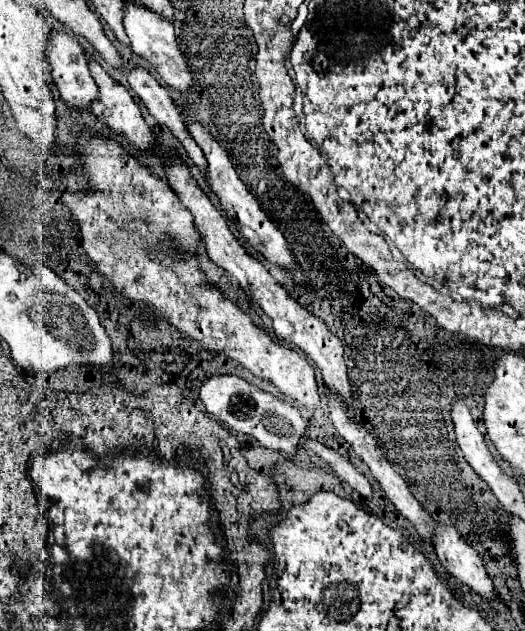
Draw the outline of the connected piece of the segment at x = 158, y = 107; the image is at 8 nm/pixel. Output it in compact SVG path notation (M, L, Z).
M139 64L133 66L133 70L129 70L127 82L129 82L131 92L135 92L135 94L143 100L143 104L145 104L147 110L149 110L149 114L151 114L159 124L167 126L167 128L179 138L179 142L185 146L185 150L187 150L189 158L193 160L193 164L199 166L201 172L205 172L205 164L207 164L207 162L205 162L205 158L203 158L203 152L197 148L195 140L189 136L187 128L185 128L185 124L183 124L183 120L181 120L181 116L179 116L179 110L177 110L173 98L169 96L167 88L161 86L161 84L157 82L157 78L155 78L149 70L141 68Z

